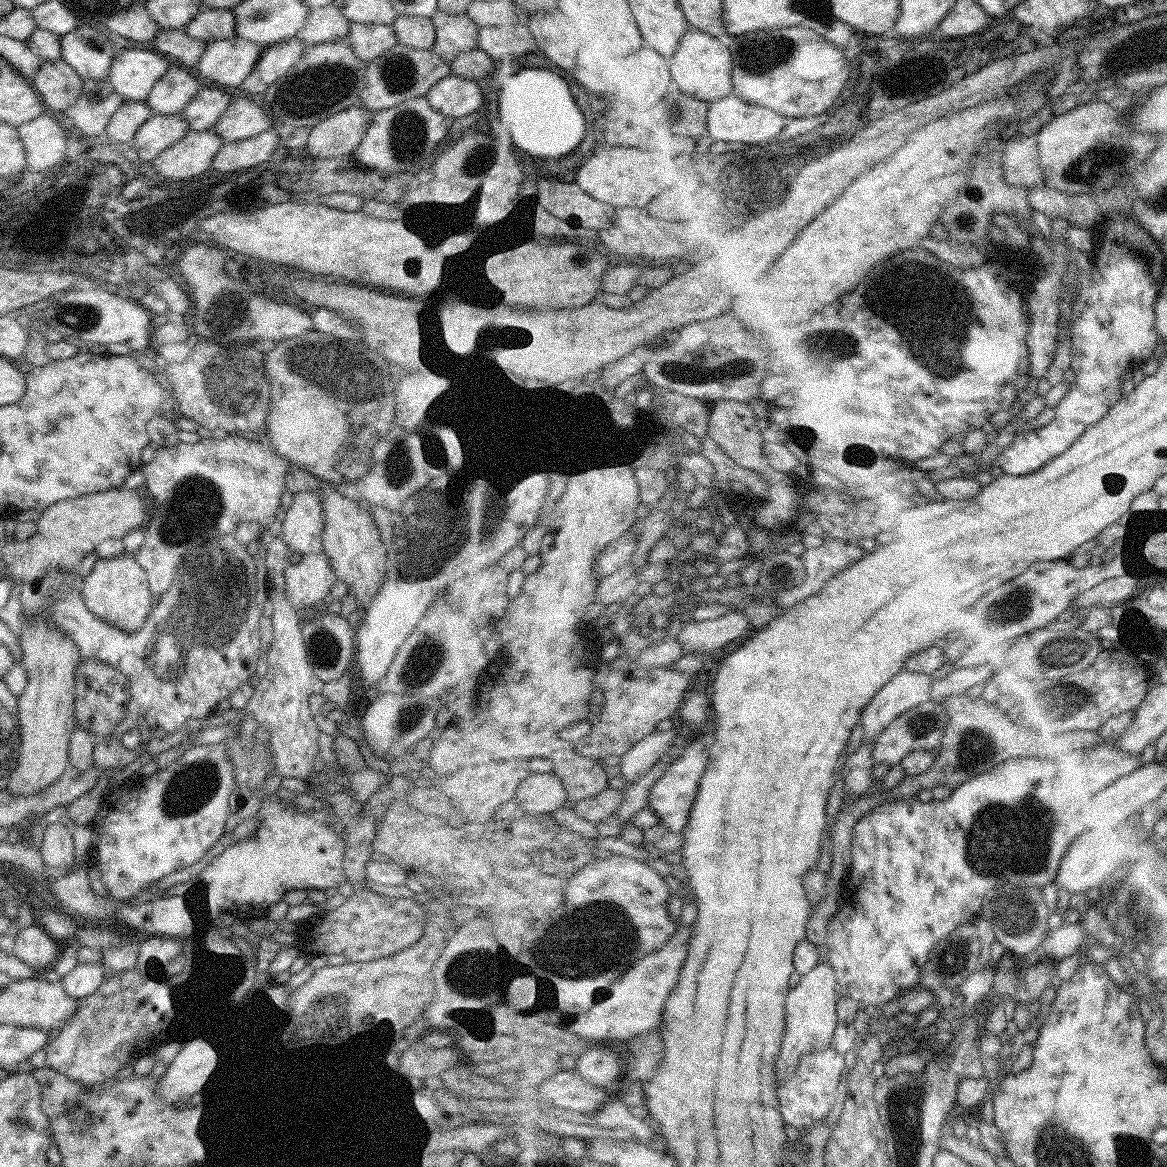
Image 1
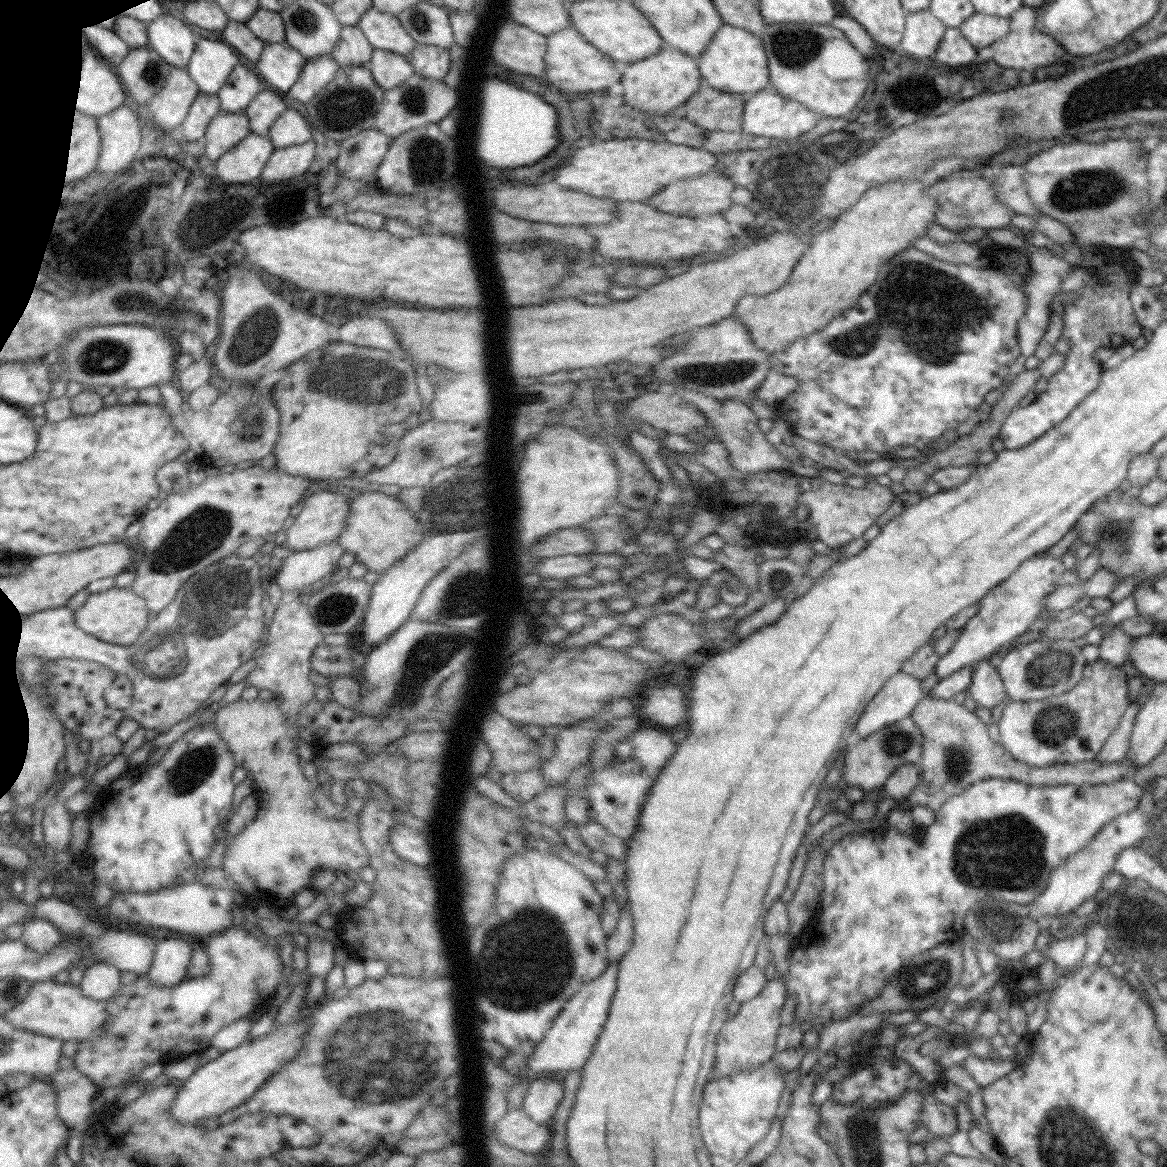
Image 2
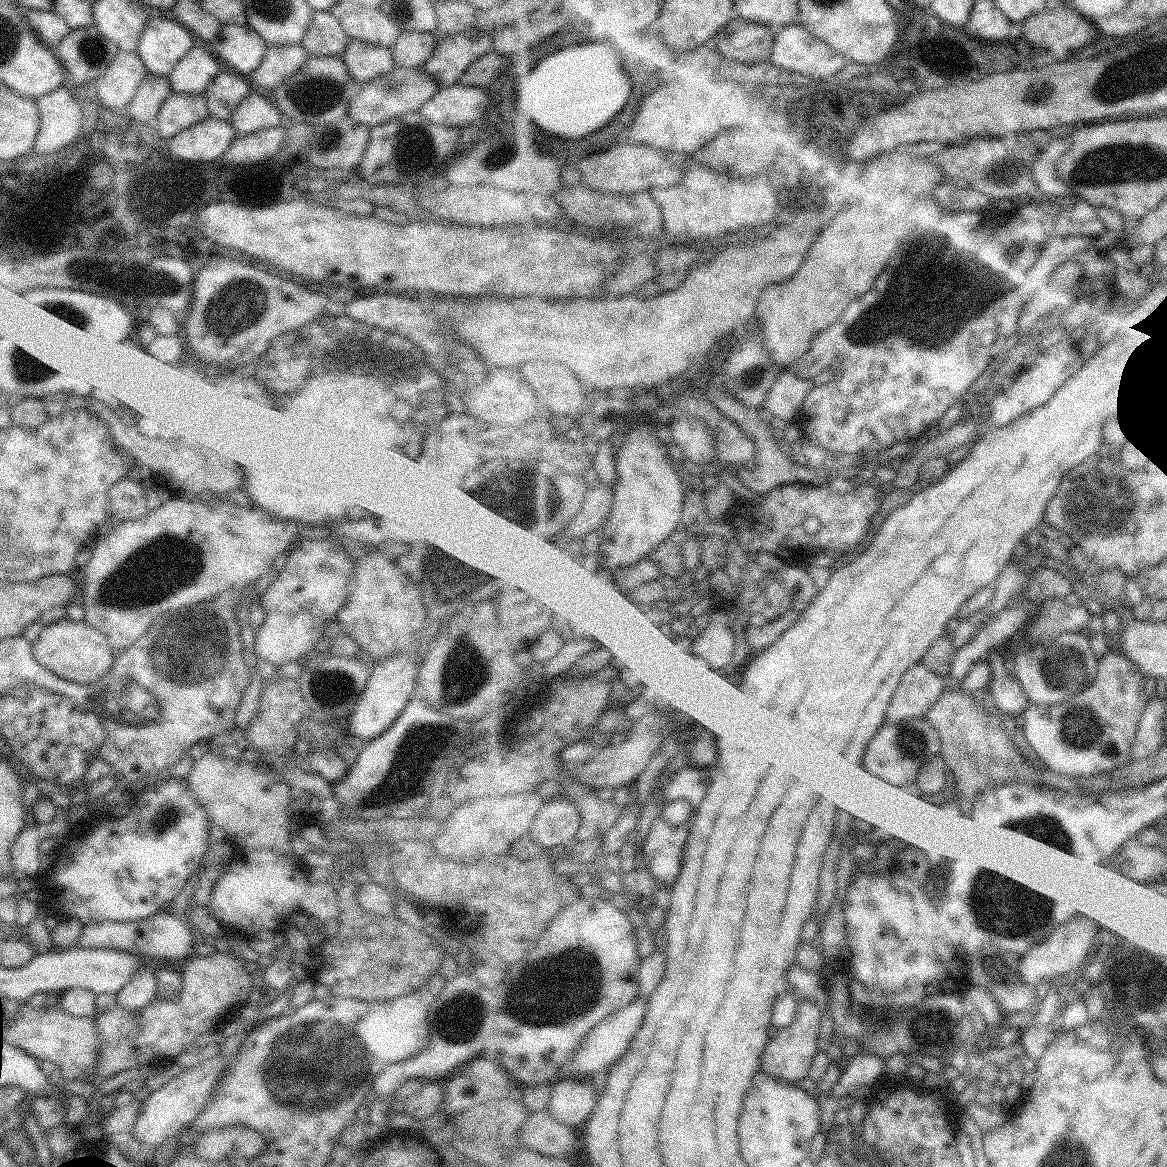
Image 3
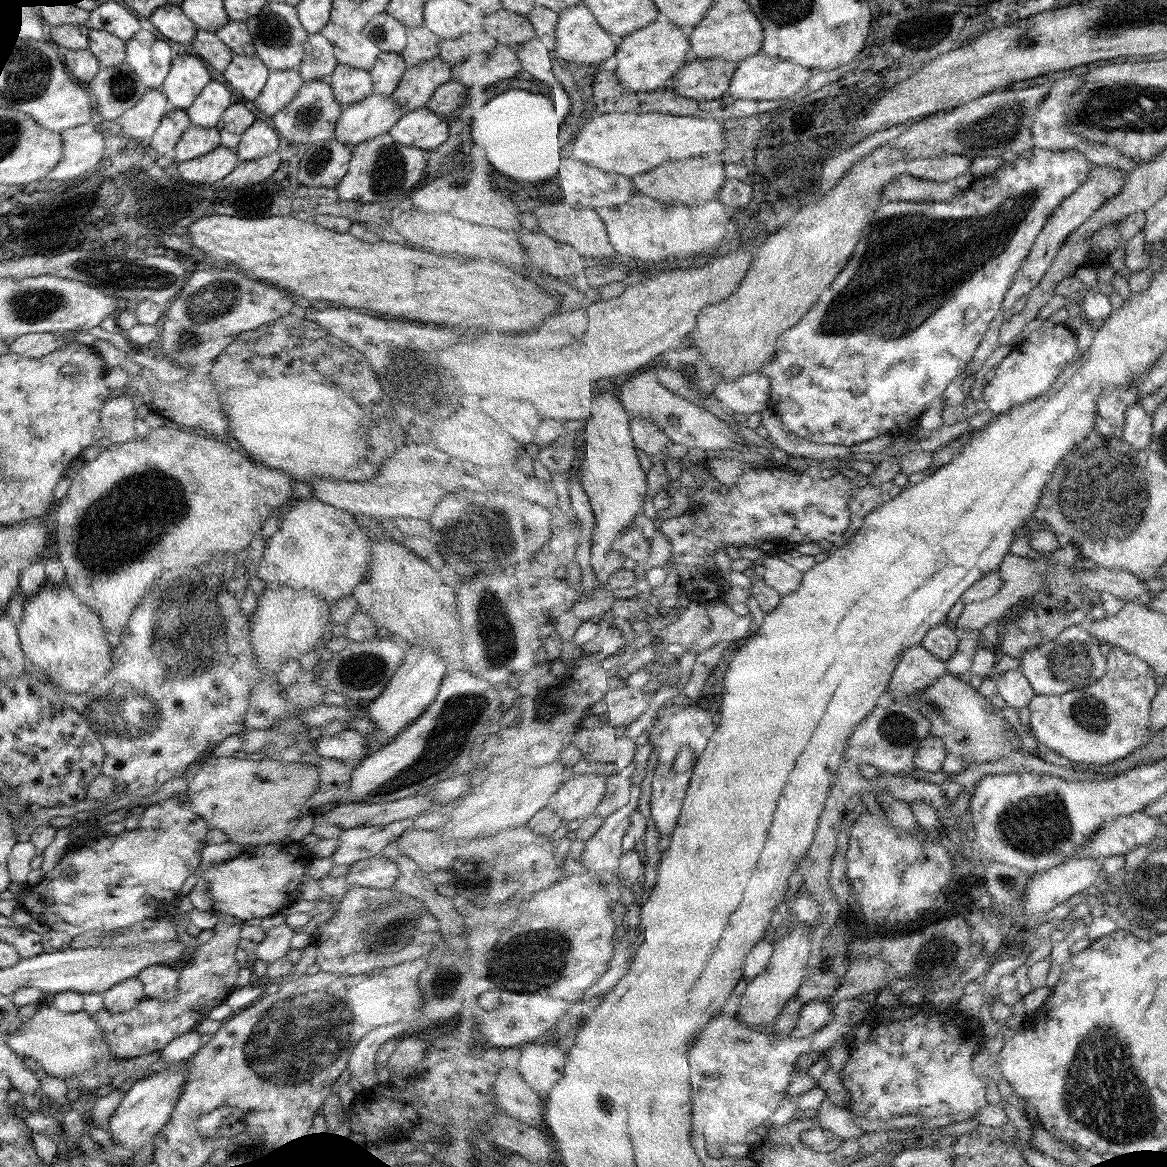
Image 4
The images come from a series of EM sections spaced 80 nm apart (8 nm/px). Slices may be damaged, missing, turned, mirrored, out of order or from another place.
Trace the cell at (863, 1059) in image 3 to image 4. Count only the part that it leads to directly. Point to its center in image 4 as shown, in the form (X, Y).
(736, 1074)

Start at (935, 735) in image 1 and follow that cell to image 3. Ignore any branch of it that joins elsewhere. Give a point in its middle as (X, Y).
(898, 754)

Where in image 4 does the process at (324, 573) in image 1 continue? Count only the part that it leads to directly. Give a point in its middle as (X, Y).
(288, 622)

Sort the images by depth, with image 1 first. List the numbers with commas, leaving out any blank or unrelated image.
1, 2, 3, 4

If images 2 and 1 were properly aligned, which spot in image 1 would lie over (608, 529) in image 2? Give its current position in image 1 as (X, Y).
(634, 539)

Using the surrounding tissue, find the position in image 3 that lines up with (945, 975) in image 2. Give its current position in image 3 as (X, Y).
(956, 1024)

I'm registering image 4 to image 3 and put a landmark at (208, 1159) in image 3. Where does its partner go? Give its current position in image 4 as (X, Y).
(194, 1143)

